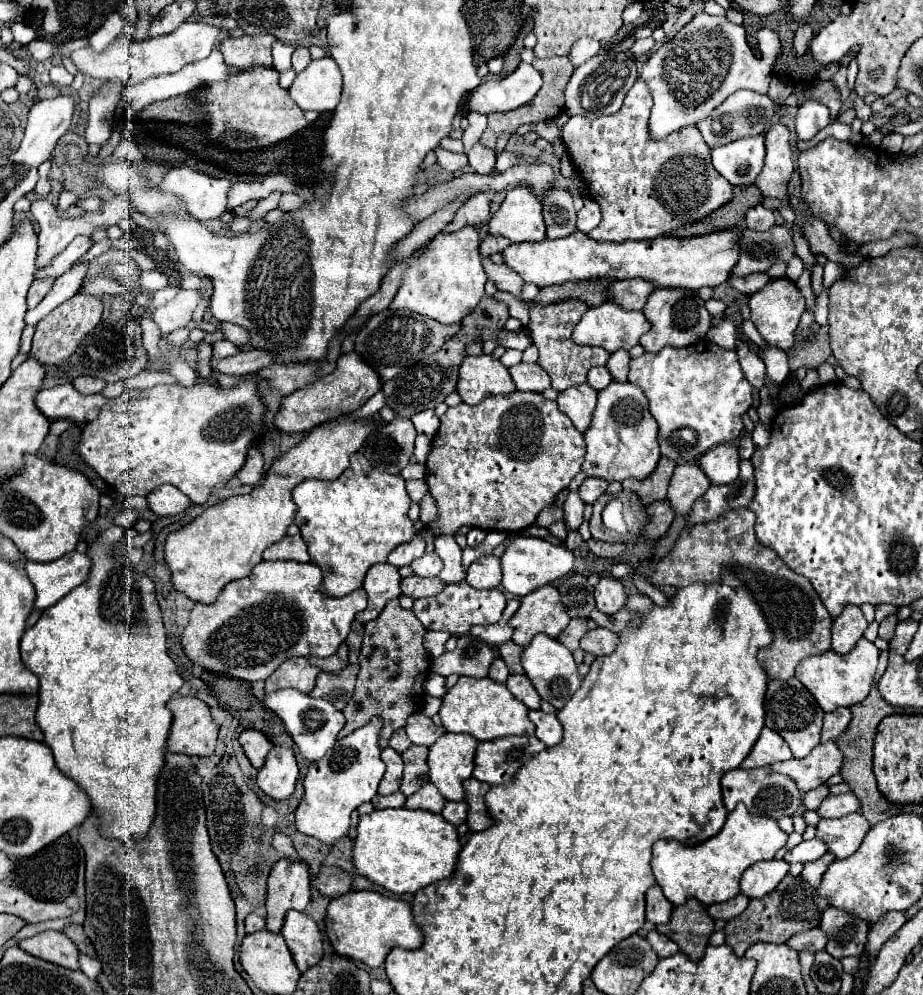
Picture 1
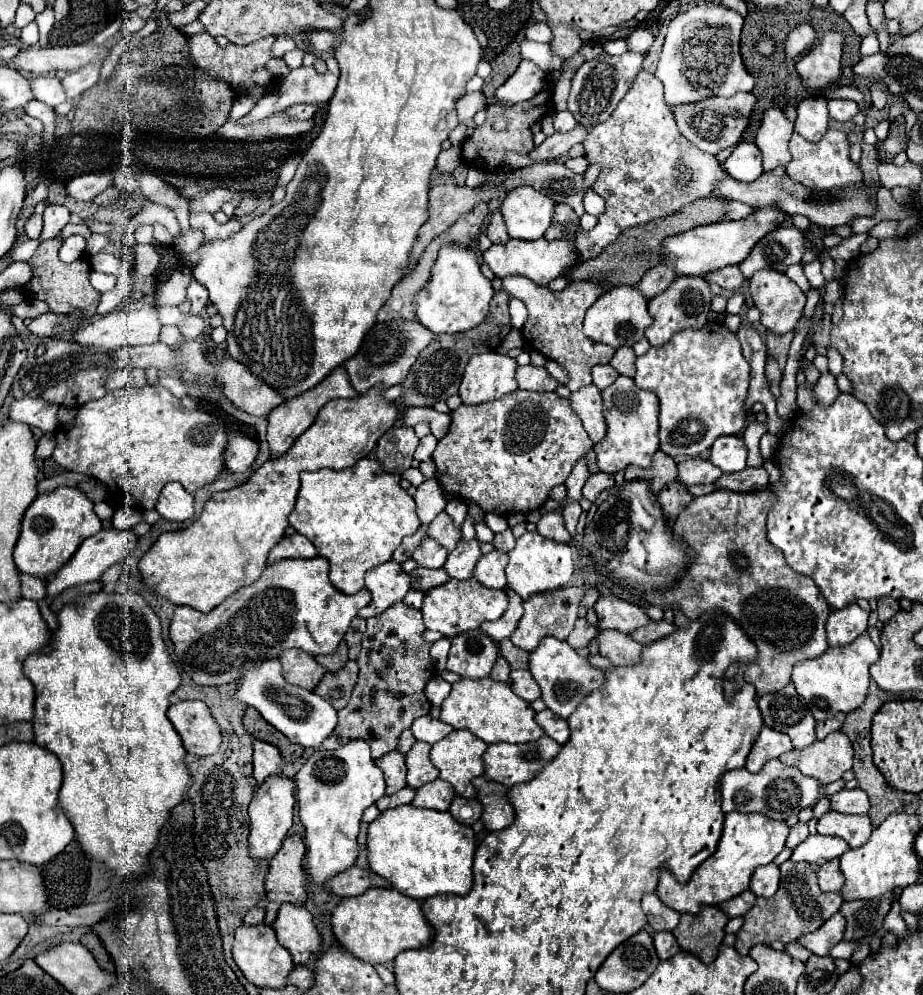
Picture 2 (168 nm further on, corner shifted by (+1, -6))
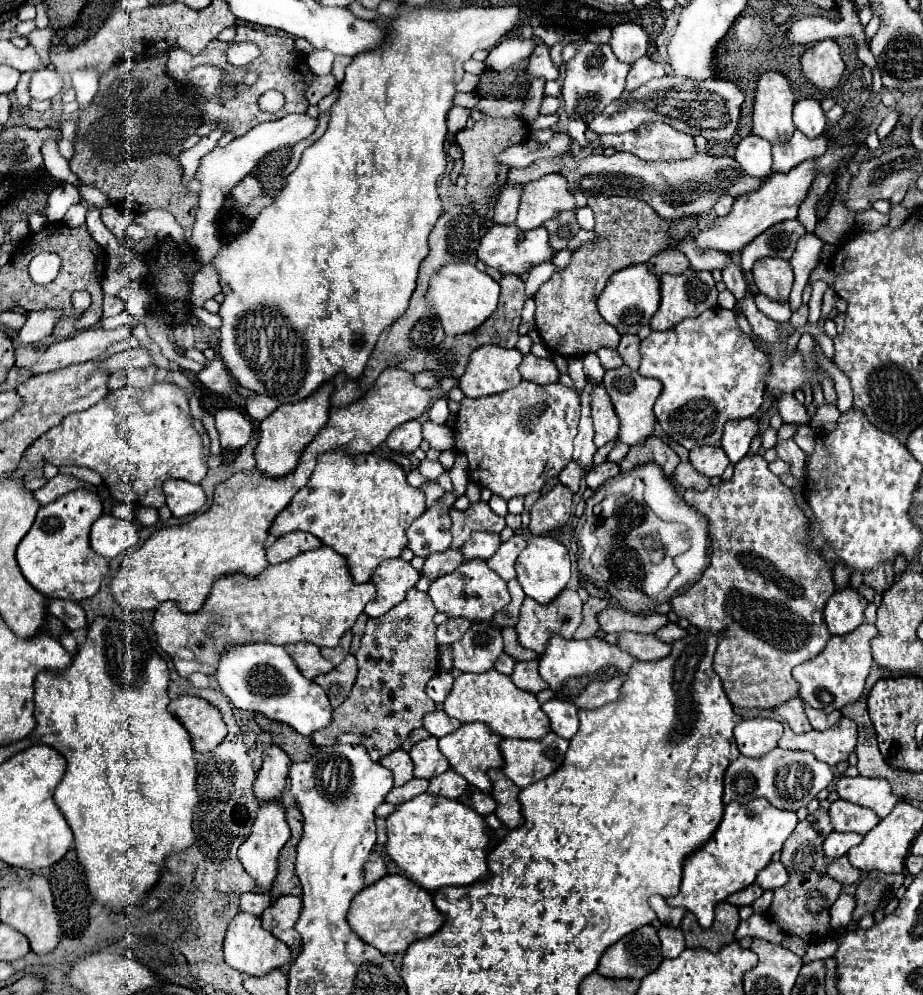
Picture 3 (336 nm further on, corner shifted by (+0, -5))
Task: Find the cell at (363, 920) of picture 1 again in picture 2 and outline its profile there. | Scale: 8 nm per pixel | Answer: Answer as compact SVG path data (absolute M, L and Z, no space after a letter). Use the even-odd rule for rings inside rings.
M369 888L361 896L343 898L331 912L331 928L339 946L371 966L389 964L399 952L425 948L433 940L433 928L423 918L419 900L393 888Z

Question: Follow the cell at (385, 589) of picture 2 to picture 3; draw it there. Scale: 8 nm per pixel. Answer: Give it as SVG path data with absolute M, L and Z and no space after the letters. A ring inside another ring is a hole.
M404 559L382 561L376 573L372 575L372 583L378 589L378 595L374 601L366 605L364 613L368 617L384 615L406 597L406 593L416 585L418 579L420 579L420 573Z

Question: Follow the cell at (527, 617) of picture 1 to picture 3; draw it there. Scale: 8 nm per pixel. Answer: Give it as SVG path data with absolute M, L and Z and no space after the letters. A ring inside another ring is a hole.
M564 589L554 601L550 601L546 605L538 603L536 599L526 597L524 605L522 605L522 611L520 611L520 621L516 623L516 631L518 631L520 645L524 645L526 649L532 649L538 655L542 655L546 651L548 639L552 635L562 635L564 639L572 639L580 621L582 621L582 601L580 601L576 591Z

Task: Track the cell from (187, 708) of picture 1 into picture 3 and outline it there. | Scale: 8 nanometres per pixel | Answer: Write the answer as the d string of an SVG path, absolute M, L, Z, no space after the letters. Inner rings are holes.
M176 697L174 701L170 701L168 711L178 717L188 729L194 751L214 751L226 737L226 725L220 711L202 697Z

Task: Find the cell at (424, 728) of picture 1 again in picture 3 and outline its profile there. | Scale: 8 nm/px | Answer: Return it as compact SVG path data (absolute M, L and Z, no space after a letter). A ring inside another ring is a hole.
M432 711L432 713L426 713L424 715L424 729L430 731L430 735L434 737L444 737L446 733L452 733L460 727L462 723L458 719L452 719L448 717L444 711Z

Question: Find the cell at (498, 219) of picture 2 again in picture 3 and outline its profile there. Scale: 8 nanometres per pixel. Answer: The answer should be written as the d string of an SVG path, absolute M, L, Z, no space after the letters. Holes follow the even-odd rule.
M508 183L506 189L502 189L502 193L498 195L496 201L496 213L494 213L494 221L496 223L514 223L516 221L516 213L518 213L518 203L520 203L520 195L522 195L522 185L518 183Z

